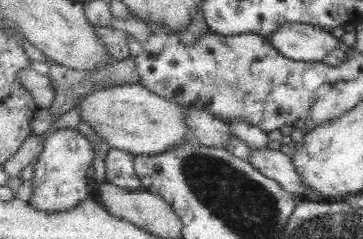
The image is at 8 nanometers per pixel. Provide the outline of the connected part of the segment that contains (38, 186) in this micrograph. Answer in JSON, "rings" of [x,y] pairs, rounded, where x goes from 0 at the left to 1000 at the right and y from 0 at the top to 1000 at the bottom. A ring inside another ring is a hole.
{"rings":[[[209,536],[152,548],[124,586],[124,615],[94,695],[88,824],[77,845],[96,874],[129,891],[157,891],[165,879],[212,866],[226,841],[248,828],[240,732],[262,657],[259,598]]]}

